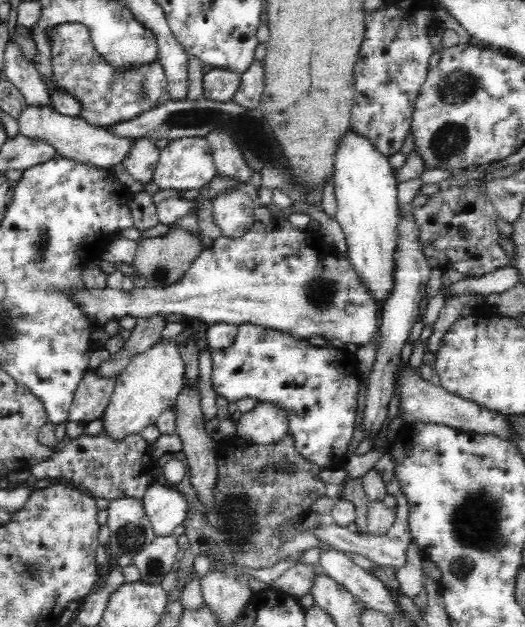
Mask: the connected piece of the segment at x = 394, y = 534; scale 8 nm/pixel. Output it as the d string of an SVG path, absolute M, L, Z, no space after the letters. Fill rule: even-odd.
M386 449L377 462L375 462L373 468L380 470L382 473L382 479L385 482L385 488L387 494L391 494L397 501L395 506L395 519L391 528L381 535L377 536L369 532L351 532L346 527L340 527L337 523L329 526L318 525L314 530L315 536L323 542L323 544L329 544L332 548L335 548L342 553L353 553L355 555L361 555L369 560L372 560L377 566L387 566L387 568L395 568L395 570L403 568L407 562L407 549L411 544L412 534L408 525L408 504L406 496L403 496L401 488L398 485L397 479L394 476L395 462L393 462L393 456L389 456L389 451Z

